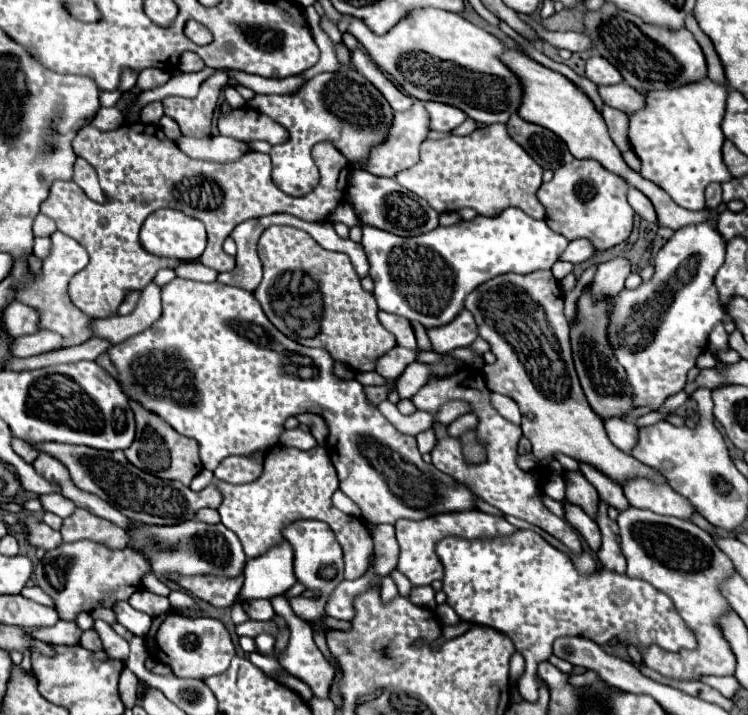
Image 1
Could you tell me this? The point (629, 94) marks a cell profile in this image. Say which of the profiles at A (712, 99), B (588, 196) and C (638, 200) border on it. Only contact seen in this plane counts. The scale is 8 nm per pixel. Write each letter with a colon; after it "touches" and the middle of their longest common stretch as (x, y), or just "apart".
A: touches (643, 103)
B: apart
C: apart

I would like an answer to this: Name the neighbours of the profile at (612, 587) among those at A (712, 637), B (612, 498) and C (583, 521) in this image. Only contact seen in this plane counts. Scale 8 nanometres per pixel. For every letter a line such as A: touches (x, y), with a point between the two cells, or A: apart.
A: touches (675, 610)
B: apart
C: apart

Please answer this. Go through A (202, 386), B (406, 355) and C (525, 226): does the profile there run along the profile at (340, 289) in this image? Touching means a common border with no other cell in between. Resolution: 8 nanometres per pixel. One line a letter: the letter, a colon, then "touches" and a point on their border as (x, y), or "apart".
A: touches (286, 335)
B: touches (383, 355)
C: touches (376, 301)

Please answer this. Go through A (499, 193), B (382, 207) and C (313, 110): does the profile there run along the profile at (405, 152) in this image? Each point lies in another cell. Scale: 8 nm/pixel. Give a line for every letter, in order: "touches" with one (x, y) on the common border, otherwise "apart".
A: touches (412, 164)
B: touches (377, 175)
C: touches (383, 137)

